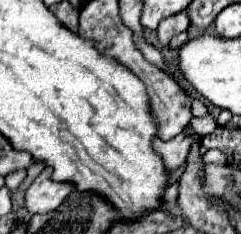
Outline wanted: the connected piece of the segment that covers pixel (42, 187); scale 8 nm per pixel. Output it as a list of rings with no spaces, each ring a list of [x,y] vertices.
[[[46,167],[26,189],[26,209],[30,215],[54,211],[74,191],[74,183],[54,183],[50,175],[52,169]]]

